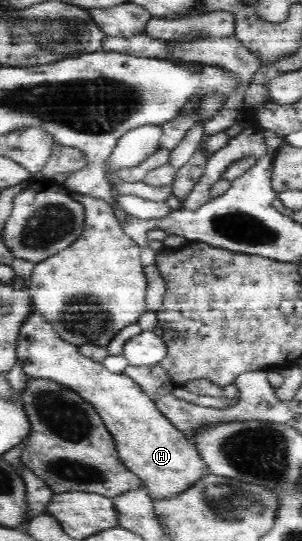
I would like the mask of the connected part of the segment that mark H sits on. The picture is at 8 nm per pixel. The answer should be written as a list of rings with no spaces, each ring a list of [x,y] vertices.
[[[34,308],[20,330],[17,349],[16,360],[27,375],[57,381],[97,410],[114,437],[115,448],[124,466],[141,479],[152,499],[177,497],[201,477],[209,475],[209,468],[195,444],[163,415],[135,380],[125,373],[111,373],[102,363],[79,353],[78,346],[60,339],[52,325]]]

